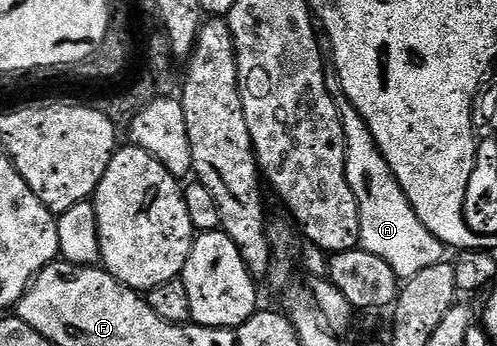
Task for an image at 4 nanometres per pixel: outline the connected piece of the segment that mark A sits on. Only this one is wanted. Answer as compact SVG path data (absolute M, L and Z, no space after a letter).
M335 72L325 73L326 88L340 113L344 129L344 147L346 148L346 180L358 200L360 217L359 249L374 256L382 256L390 268L394 268L397 279L406 280L430 264L445 261L446 247L418 220L414 208L408 203L406 192L398 184L391 168L386 164L370 128L362 120L360 113L350 104L346 92Z

